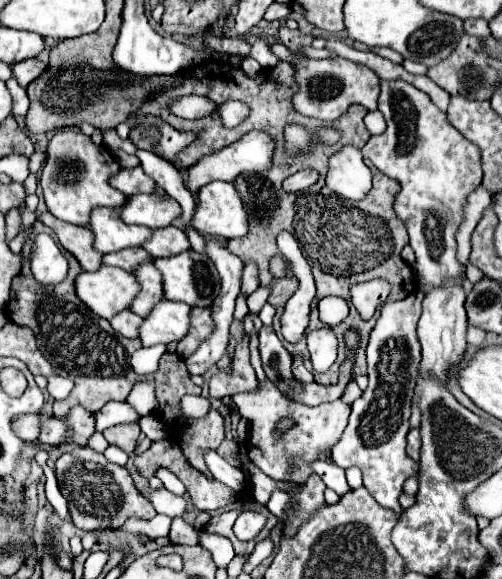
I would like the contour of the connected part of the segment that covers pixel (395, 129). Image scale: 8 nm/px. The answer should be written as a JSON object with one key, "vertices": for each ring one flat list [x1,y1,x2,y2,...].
{"vertices":[[403,80,381,82,379,110,385,116,387,130,379,136,371,136,361,152,385,176,401,184,401,190,395,196,395,212,407,226,409,244,417,256,417,282,429,288,423,298,423,312,417,326,423,350,421,370,433,372,439,382,445,384,445,372,467,348,467,314,463,308,465,292,459,282,465,268,457,260,455,232,463,220,467,194,481,184,483,172,479,164,479,148,447,124,445,114,425,92]]}

